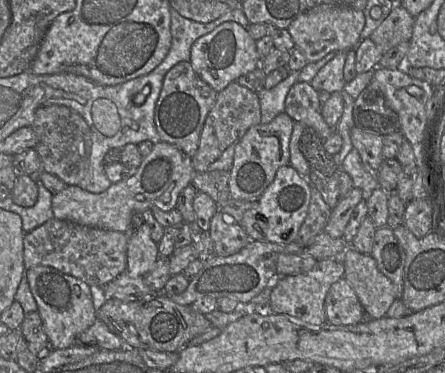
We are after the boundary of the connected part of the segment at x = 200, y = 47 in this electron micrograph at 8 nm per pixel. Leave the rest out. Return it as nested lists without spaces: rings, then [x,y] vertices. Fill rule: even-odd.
[[[232,21],[216,27],[210,33],[198,38],[191,47],[190,64],[195,73],[216,92],[225,89],[228,84],[260,65],[256,41],[246,28]]]

